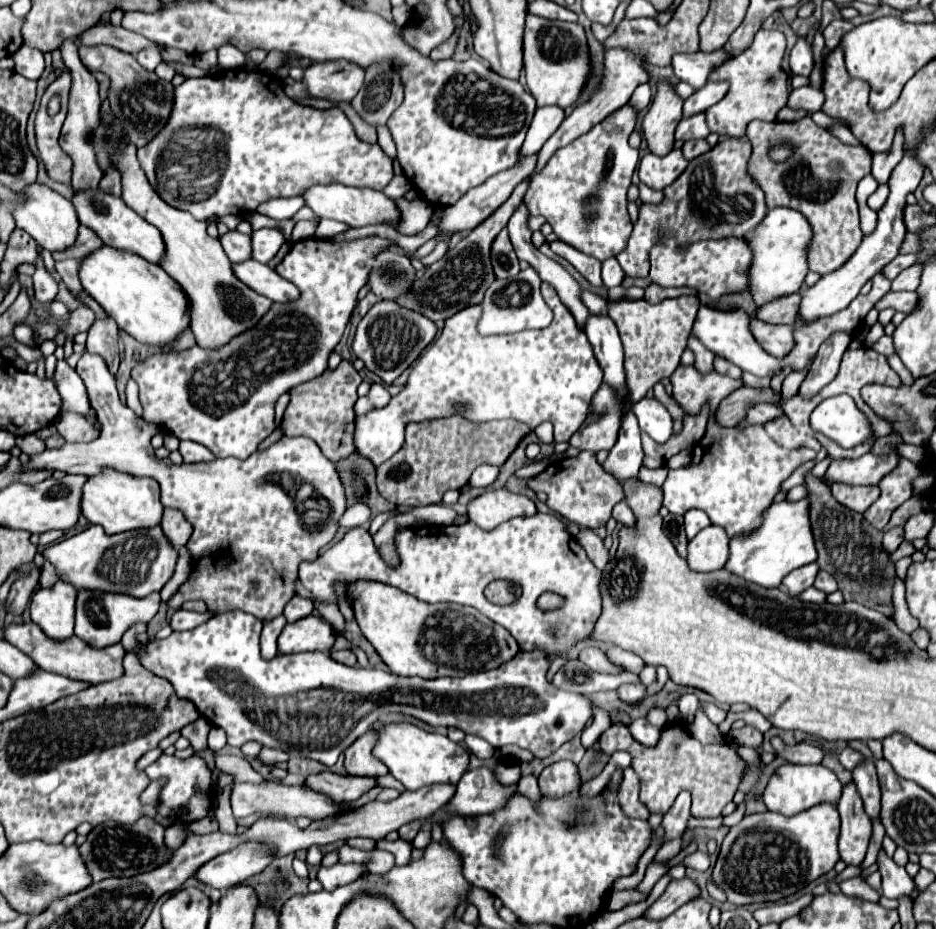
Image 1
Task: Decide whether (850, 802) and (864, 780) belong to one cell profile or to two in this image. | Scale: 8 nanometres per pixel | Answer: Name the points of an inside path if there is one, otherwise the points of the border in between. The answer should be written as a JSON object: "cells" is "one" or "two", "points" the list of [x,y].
{"cells":"two","points":[[852,781],[854,782],[854,785],[857,787],[857,792],[861,795],[865,812],[872,819]]}

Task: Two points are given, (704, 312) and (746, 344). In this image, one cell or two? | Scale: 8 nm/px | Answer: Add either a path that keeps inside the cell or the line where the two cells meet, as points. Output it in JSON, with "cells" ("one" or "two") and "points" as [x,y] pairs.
{"cells":"one","points":[[711,330],[741,341]]}

